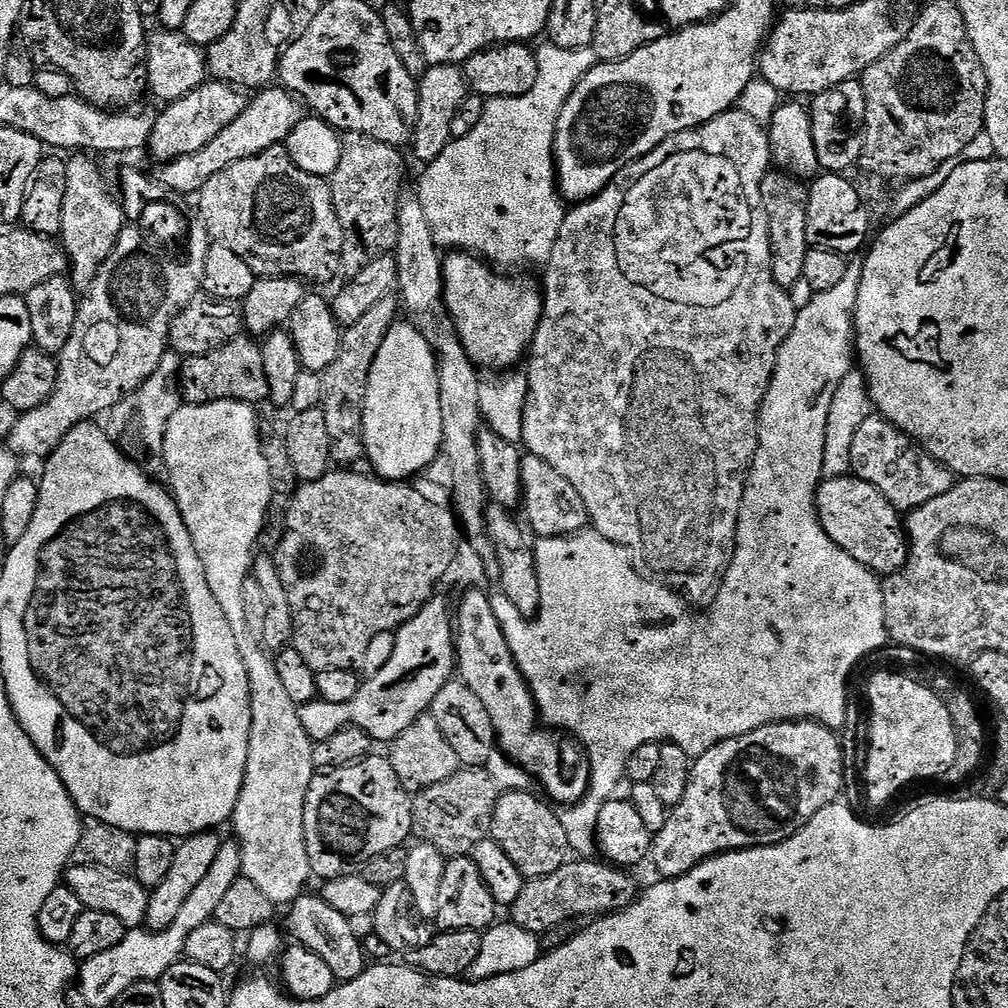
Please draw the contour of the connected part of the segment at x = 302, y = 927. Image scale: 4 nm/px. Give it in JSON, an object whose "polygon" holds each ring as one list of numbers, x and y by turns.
{"polygon":[[305,894,297,898,295,904,287,909,288,932,293,936,295,943,309,952,318,954,326,966,335,974,337,981,347,982,358,978,366,967,364,948,352,929,353,921,334,910,319,896]]}

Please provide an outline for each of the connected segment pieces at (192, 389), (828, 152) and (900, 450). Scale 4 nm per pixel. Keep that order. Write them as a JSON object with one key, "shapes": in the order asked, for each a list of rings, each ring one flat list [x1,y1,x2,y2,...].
{"shapes":[[[241,334,210,354,187,357,178,368,178,392,184,404,234,400,241,404,259,405,259,400,269,395,263,347,255,339]],[[859,79,847,80,825,92,819,92,811,97,810,115,812,124,814,150,817,152,821,169,828,174,844,174,847,168,856,168,860,162,860,155,864,149,864,115,866,102,864,101,864,85]],[[884,419,884,432,862,434,862,426,854,435,850,449,851,475,862,482,870,482,884,495,886,502,894,506,901,514,913,512,915,508,942,498,958,482,957,477,944,464,938,463,925,448,921,448,912,437,907,436,900,428]]]}

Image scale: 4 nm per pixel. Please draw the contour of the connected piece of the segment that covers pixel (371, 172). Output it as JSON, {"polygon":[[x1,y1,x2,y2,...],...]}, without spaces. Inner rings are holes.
{"polygon":[[353,135,349,144,343,145,336,161,336,168,330,173,332,190,332,205,338,214,338,222,342,226,344,245,340,255,340,272,348,278,360,278,364,271,375,262,379,256,395,253,398,242,398,210,402,203,400,191,404,188,404,160,400,148,392,148,368,136]]}

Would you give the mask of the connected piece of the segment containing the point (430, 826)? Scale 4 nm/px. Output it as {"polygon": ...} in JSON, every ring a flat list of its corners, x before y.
{"polygon":[[462,768,450,779,417,793,412,802,412,836,419,843,434,846,446,860,471,855,478,842,491,835,494,806,500,795,487,772]]}

